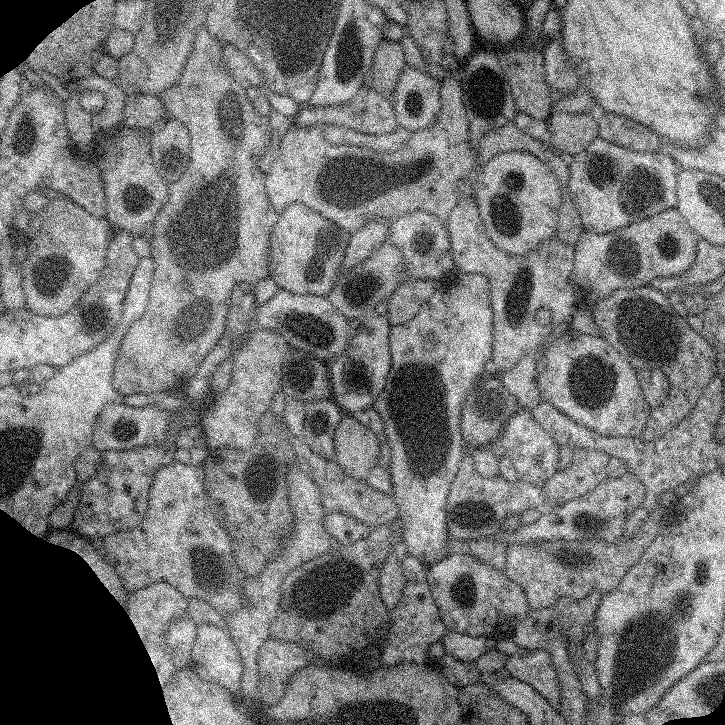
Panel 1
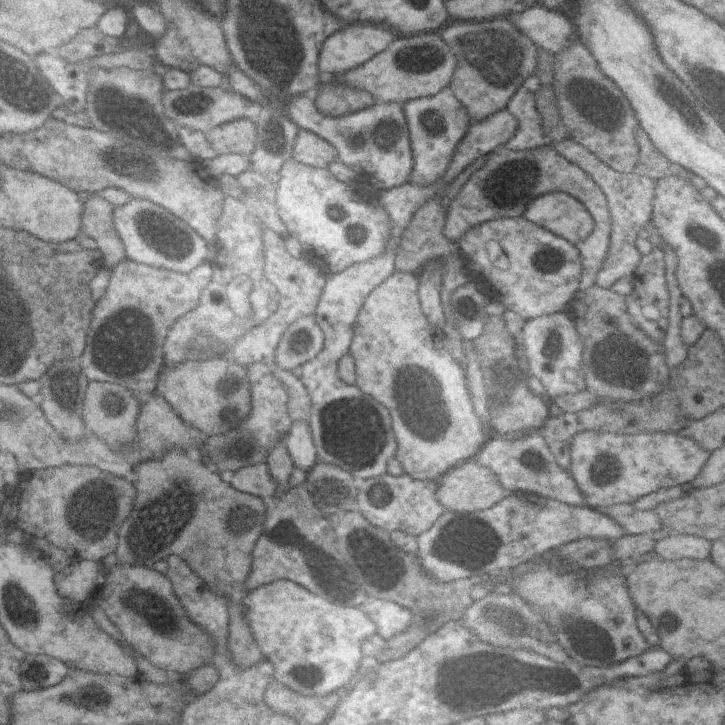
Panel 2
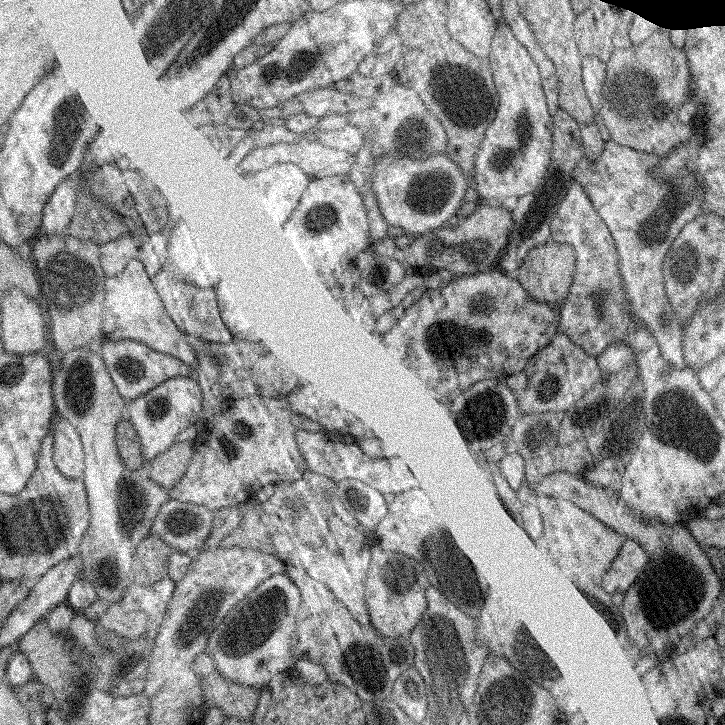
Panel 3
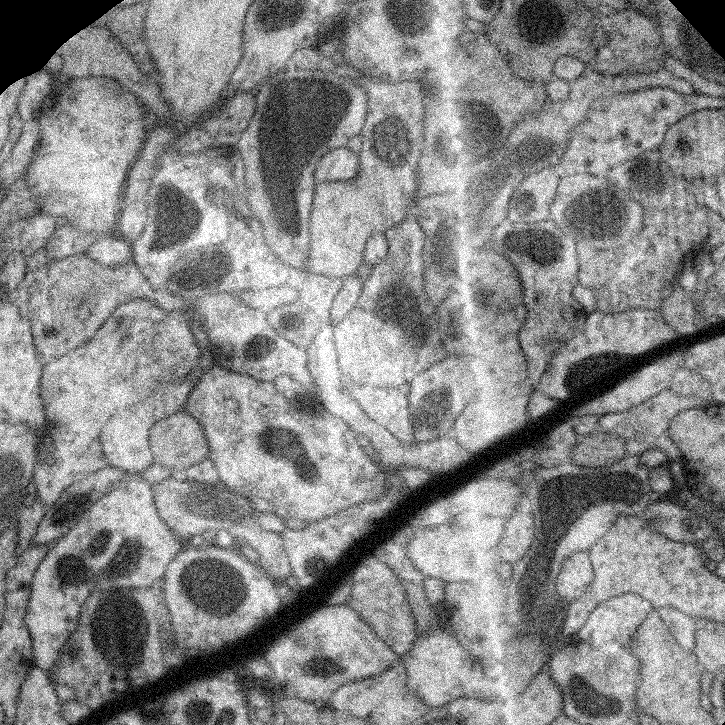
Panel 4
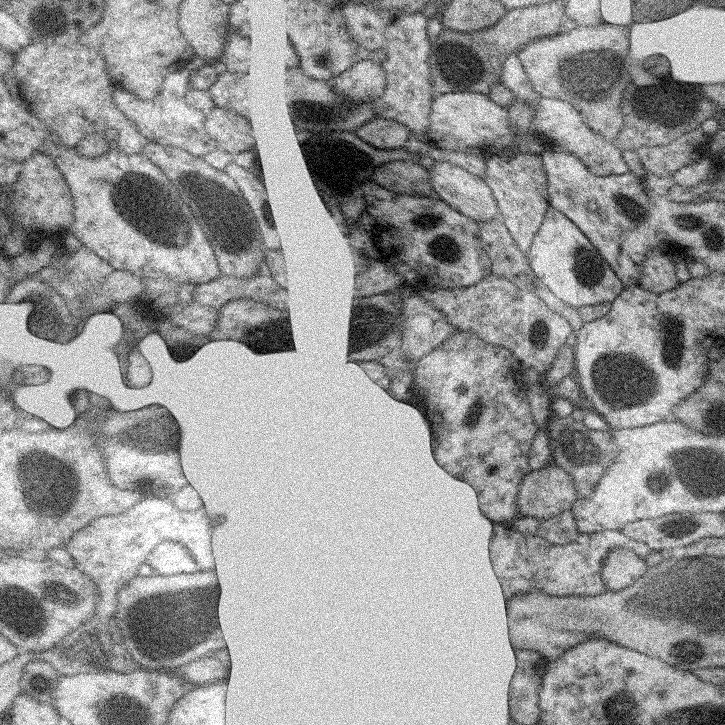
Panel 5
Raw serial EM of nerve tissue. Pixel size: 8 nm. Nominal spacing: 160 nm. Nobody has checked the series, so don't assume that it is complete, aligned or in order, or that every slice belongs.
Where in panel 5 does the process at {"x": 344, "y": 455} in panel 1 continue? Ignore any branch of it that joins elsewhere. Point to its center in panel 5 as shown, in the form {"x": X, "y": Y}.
{"x": 546, "y": 492}

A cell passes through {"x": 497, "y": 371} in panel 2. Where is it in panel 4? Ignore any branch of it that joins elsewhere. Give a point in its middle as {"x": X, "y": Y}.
{"x": 184, "y": 509}

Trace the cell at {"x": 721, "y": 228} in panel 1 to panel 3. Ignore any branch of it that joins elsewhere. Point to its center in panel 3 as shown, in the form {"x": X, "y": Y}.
{"x": 124, "y": 502}

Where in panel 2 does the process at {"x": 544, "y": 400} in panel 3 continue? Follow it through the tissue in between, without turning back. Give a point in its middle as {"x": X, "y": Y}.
{"x": 394, "y": 504}

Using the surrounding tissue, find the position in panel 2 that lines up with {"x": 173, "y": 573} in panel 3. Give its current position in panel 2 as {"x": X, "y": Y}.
{"x": 214, "y": 159}

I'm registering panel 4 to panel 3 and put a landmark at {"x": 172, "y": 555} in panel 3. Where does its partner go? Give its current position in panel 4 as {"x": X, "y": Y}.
{"x": 577, "y": 438}

